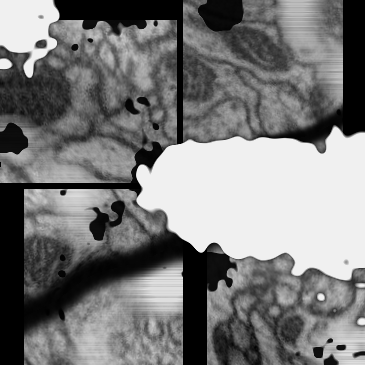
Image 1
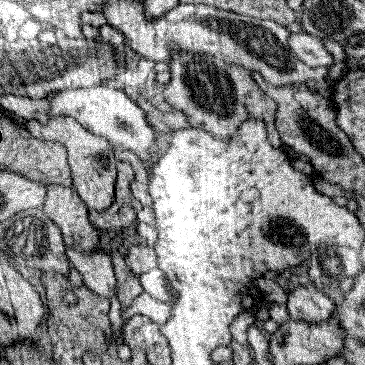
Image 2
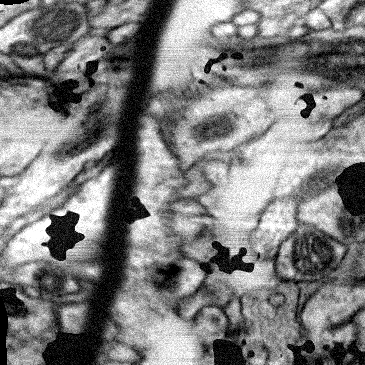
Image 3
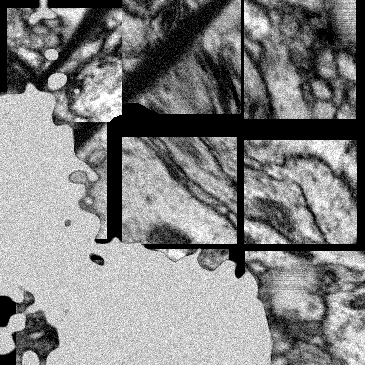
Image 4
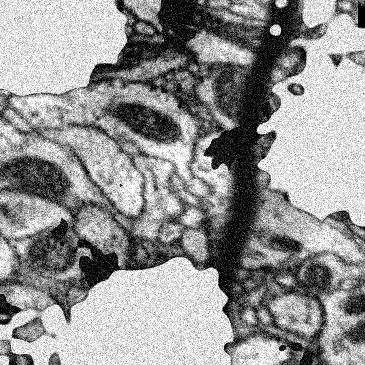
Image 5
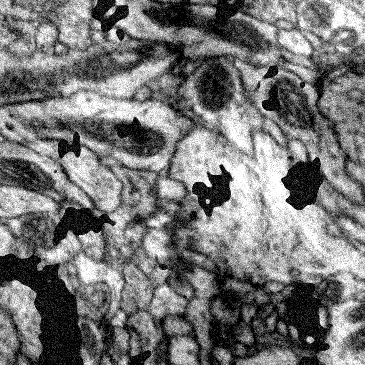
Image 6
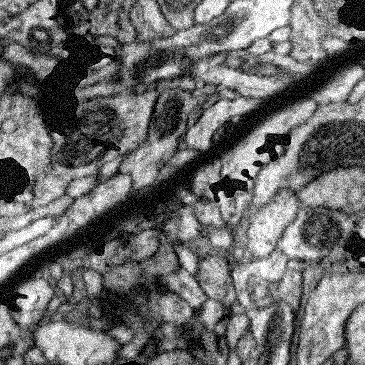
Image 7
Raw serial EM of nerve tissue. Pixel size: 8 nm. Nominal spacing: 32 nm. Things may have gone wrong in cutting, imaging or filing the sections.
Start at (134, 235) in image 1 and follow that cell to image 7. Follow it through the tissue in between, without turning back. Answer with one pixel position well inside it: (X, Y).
(263, 234)

